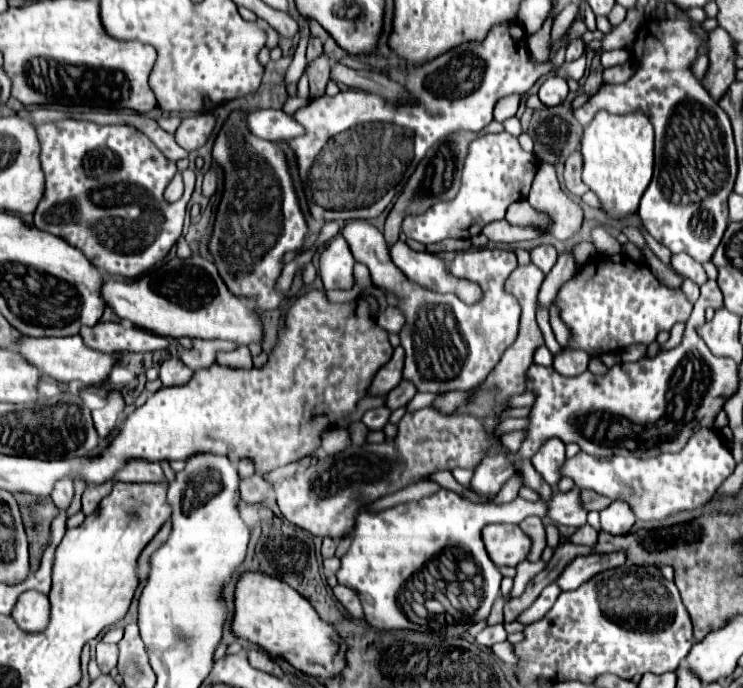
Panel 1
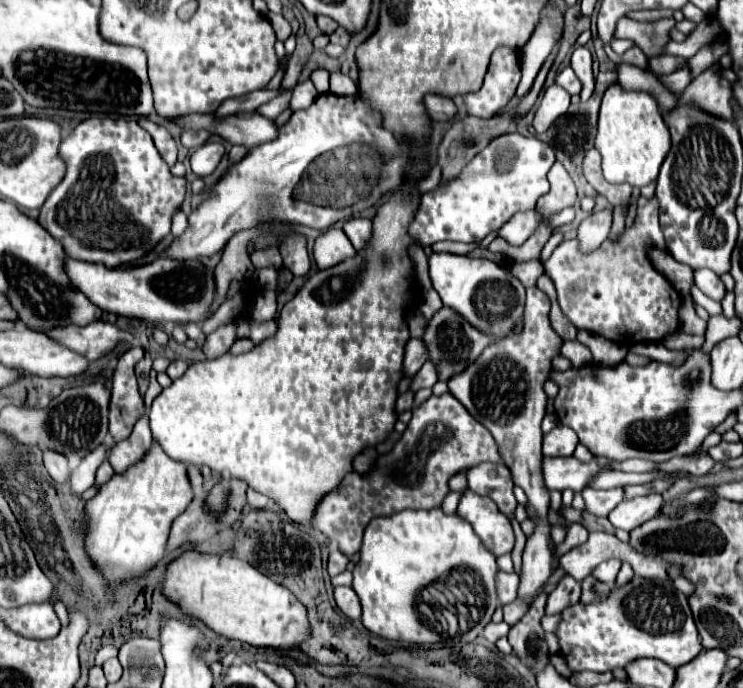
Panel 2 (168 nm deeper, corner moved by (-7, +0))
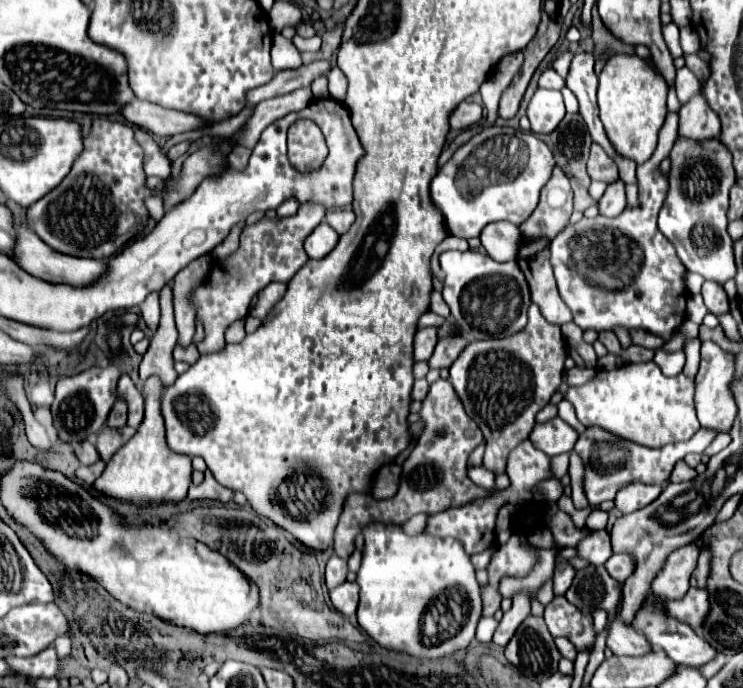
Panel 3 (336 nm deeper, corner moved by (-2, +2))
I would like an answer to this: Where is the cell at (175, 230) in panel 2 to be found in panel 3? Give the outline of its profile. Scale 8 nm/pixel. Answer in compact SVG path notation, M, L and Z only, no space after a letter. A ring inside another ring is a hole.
M160 196L148 198L148 200L146 200L146 206L148 206L150 216L152 216L156 222L160 222L160 220L162 220L162 216L166 214L166 208L164 208L164 202L162 202L162 198L160 198Z

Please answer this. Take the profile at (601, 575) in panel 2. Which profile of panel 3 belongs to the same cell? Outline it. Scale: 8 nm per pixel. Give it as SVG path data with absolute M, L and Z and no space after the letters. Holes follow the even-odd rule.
M614 554L614 556L604 564L604 568L606 568L606 572L608 572L614 580L622 582L622 580L626 580L626 578L632 574L632 560L630 560L628 554Z

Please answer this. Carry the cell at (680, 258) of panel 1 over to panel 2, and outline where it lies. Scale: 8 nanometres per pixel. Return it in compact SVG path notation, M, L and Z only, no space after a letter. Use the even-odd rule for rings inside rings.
M701 268L701 270L695 270L695 286L705 294L705 296L709 296L709 298L713 298L713 300L717 300L717 302L721 302L723 298L725 298L725 286L723 286L723 282L721 282L721 278L717 278L717 274L715 272L709 272L709 270L705 270L705 268Z

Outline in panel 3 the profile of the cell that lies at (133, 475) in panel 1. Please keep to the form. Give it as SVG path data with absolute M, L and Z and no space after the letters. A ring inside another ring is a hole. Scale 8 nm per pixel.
M104 426L102 432L98 434L98 444L96 444L100 458L102 458L104 462L110 462L110 458L116 454L116 450L118 450L120 446L124 446L124 444L134 436L134 432L136 432L136 430L130 428L130 426L124 426L124 428L120 428L120 430L108 430L108 428Z

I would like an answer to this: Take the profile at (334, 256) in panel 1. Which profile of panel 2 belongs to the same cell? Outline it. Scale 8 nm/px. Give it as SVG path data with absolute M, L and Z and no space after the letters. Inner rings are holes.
M339 226L329 228L315 240L313 258L321 270L335 266L339 260L345 260L349 256L355 256L355 248Z

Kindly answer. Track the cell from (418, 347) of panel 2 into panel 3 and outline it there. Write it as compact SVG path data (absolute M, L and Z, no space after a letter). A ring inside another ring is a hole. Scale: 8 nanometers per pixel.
M422 328L414 336L414 362L428 360L434 352L438 338L436 338L436 328Z

